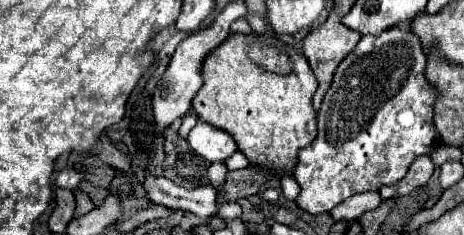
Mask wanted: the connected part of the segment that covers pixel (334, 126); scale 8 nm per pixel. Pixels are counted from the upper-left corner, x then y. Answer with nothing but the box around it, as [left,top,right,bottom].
[293,26,439,214]

